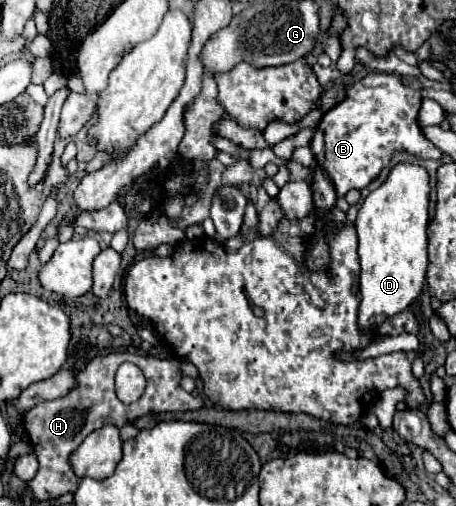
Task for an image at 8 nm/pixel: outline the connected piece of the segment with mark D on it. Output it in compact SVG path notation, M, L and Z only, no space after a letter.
M396 164L386 182L370 192L358 210L356 234L360 256L360 310L362 328L378 326L418 300L428 268L428 196L430 176L420 164Z

